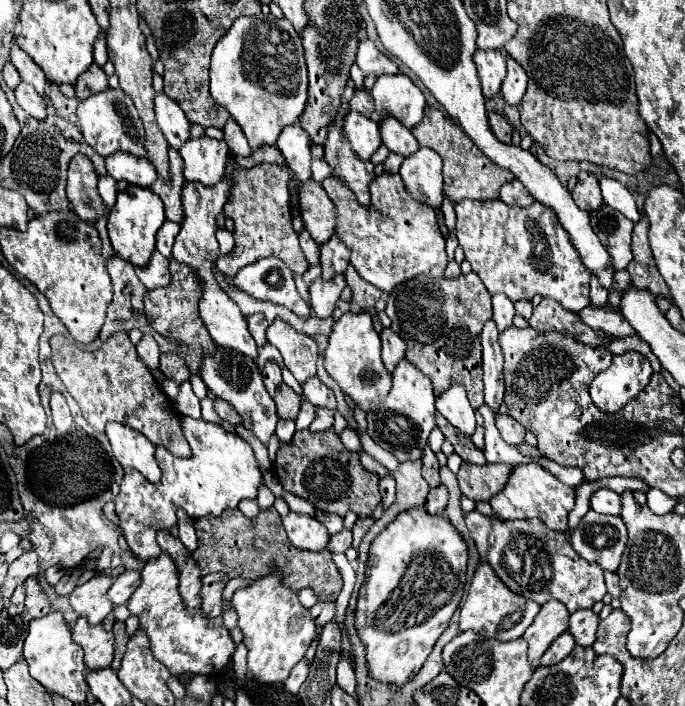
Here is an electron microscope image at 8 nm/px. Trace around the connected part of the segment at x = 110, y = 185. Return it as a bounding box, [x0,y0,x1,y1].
[98,176,118,208]

